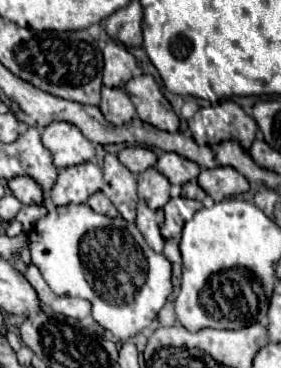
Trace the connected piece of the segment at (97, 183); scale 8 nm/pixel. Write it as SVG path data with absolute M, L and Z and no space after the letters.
M81 163L59 171L55 189L51 189L51 199L55 205L85 203L89 195L101 191L103 169L97 163Z

